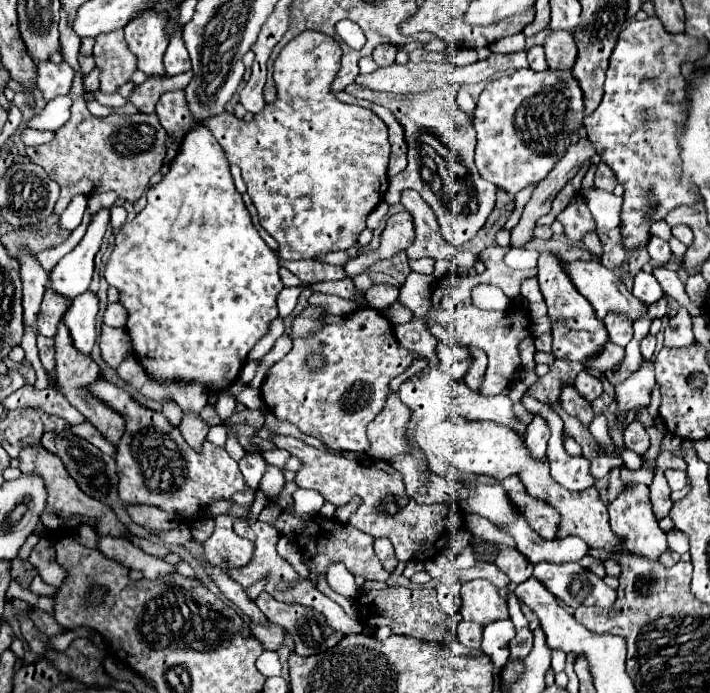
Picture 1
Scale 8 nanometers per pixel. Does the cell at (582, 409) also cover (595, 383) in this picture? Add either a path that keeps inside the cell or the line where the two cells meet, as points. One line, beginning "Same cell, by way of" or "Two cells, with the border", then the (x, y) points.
Two cells, with the border (573, 384), (574, 387), (577, 389), (577, 392), (582, 397), (585, 397), (585, 400), (591, 402)

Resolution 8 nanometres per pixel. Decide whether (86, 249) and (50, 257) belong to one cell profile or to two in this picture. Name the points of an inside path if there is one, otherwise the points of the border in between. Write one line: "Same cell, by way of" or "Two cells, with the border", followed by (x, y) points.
Two cells, with the border (49, 272), (64, 255), (72, 251), (82, 240), (92, 215)

